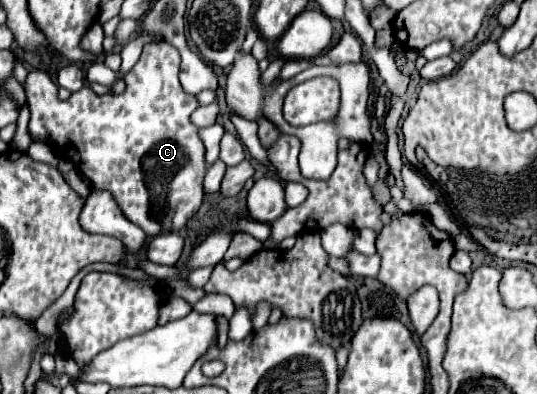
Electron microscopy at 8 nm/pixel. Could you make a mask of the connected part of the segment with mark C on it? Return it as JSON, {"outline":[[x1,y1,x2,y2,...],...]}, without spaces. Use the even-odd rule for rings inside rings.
{"outline":[[159,41,143,47,141,59,123,77,127,89,121,95,97,95,87,85,71,93,67,101,59,101,57,85,45,71,31,71,25,87,31,109,31,137,47,139,53,147,59,145,61,155,65,153,65,157,75,163,95,189,107,189,113,193,123,215,141,227,147,237,183,229,185,223,199,211,203,201,203,179,207,173,205,145,201,145,199,127,191,121,193,109,199,107,199,101,181,89,179,63,181,57,177,49,167,41]]}

